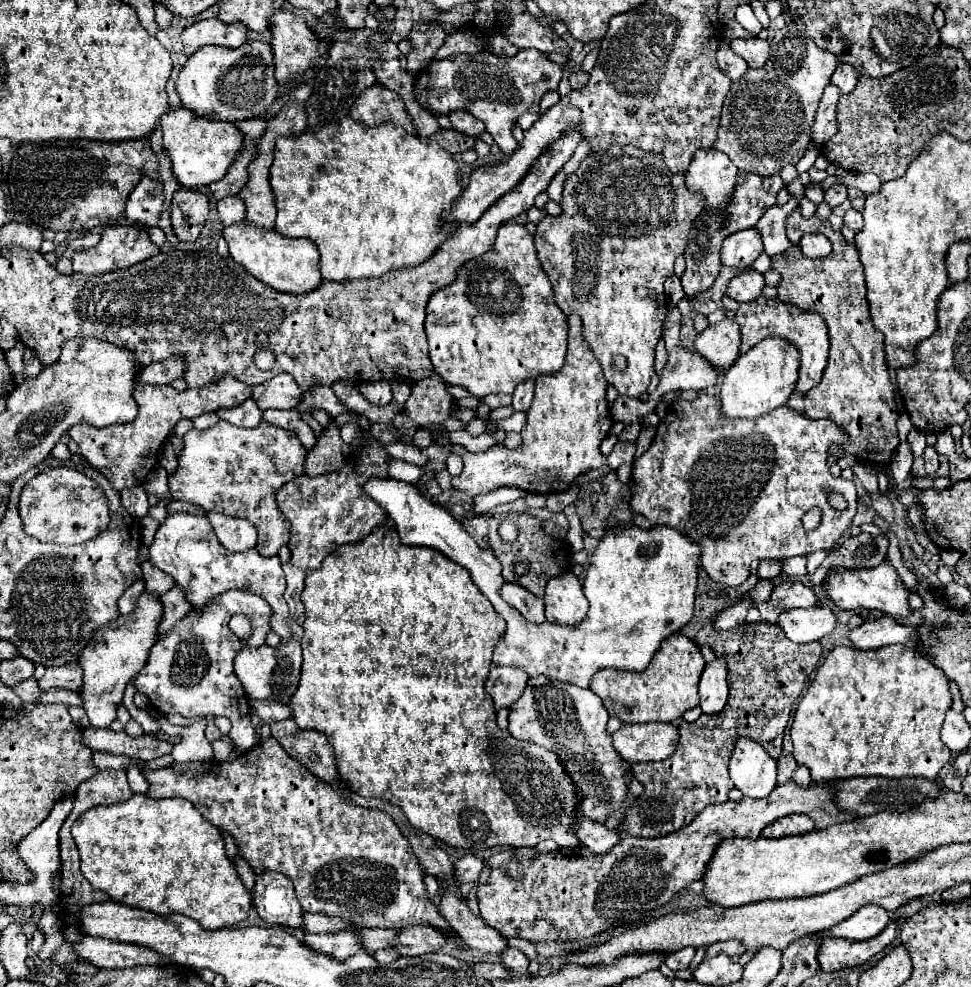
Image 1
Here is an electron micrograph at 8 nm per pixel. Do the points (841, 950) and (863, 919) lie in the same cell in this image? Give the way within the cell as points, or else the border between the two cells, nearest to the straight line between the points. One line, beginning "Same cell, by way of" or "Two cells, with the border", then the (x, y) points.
Two cells, with the border (824, 938), (836, 937), (858, 942), (866, 941), (881, 933), (890, 923), (890, 919)

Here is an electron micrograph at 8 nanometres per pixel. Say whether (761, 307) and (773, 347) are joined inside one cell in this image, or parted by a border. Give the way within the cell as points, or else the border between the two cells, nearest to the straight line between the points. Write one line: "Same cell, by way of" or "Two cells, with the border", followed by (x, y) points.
Two cells, with the border (740, 354), (747, 353), (757, 343), (769, 337), (780, 337), (788, 341), (800, 353), (800, 369), (798, 370), (798, 381), (794, 391)

